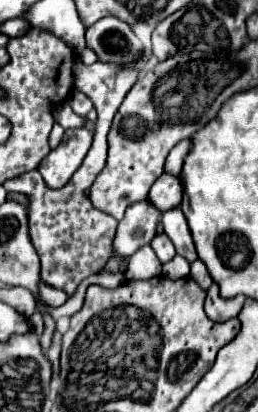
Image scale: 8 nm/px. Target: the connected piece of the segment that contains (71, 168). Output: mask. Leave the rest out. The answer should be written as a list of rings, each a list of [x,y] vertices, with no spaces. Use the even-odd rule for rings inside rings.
[[[86,127],[66,129],[62,143],[56,149],[52,149],[38,167],[48,187],[58,189],[68,183],[68,179],[82,165],[92,139],[94,139],[94,131]]]

